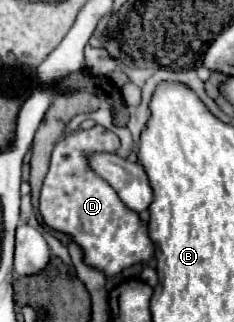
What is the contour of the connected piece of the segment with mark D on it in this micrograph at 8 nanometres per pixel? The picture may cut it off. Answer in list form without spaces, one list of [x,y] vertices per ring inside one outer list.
[[[104,126],[74,130],[58,140],[52,152],[50,170],[44,178],[38,210],[48,228],[68,234],[82,248],[82,262],[104,276],[116,276],[124,268],[148,262],[154,256],[154,244],[140,216],[124,206],[114,188],[92,172],[88,154],[116,152],[120,138]]]

